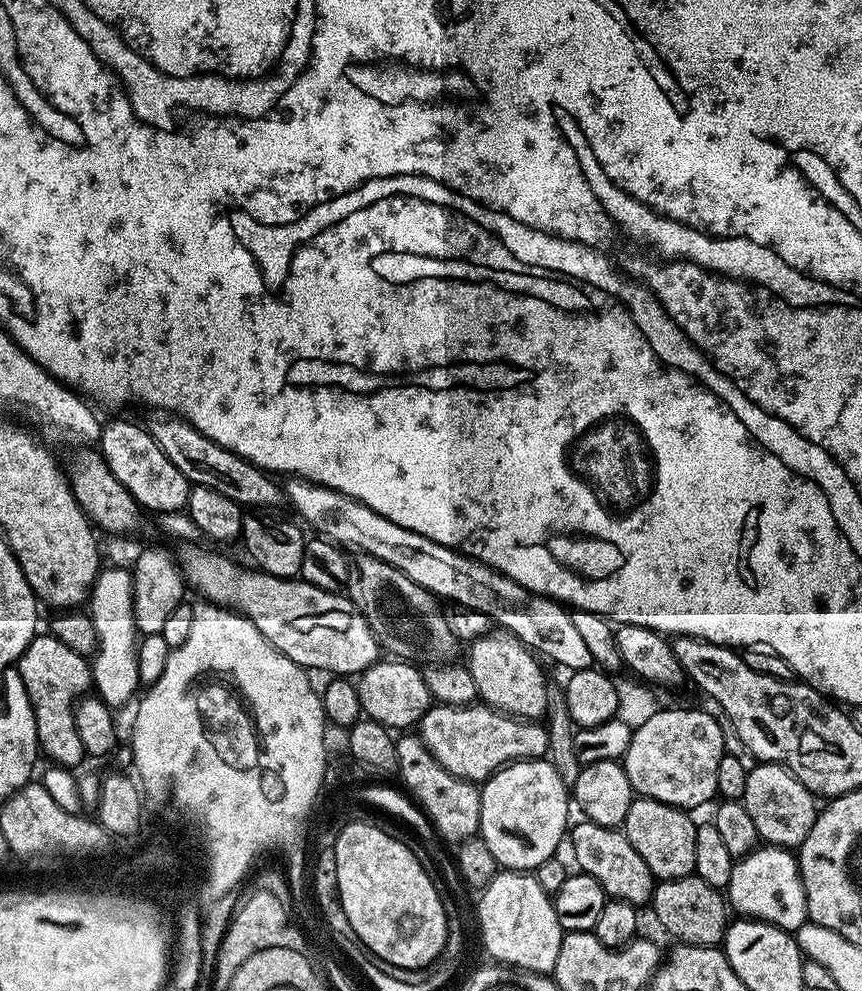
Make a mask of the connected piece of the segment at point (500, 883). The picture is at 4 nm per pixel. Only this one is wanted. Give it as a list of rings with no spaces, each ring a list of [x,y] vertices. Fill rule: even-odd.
[[[511,870],[497,871],[496,877],[479,893],[480,905],[476,908],[476,916],[480,919],[480,940],[489,952],[493,961],[516,970],[555,973],[558,962],[558,950],[562,946],[564,927],[558,922],[558,914],[552,905],[553,897],[542,886],[538,886],[535,875]]]

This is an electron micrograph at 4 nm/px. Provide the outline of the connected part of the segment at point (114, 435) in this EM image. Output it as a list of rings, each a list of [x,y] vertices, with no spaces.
[[[112,420],[103,425],[100,439],[98,441],[98,451],[104,457],[106,466],[118,482],[129,494],[136,499],[136,503],[141,509],[148,508],[155,514],[165,512],[183,512],[188,507],[188,495],[192,489],[187,478],[162,454],[162,446],[154,442],[152,435],[148,433],[143,423],[132,420]]]

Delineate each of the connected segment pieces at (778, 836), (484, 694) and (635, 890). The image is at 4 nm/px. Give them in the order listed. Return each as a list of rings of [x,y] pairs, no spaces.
[[[767,762],[757,763],[755,768],[748,770],[742,802],[754,821],[754,830],[758,830],[764,844],[777,844],[780,848],[793,850],[799,849],[806,834],[810,834],[818,811],[817,797],[806,786],[802,786],[802,782],[798,782],[789,768]]]
[[[490,630],[471,641],[467,648],[466,666],[470,670],[470,678],[474,678],[476,695],[483,703],[522,720],[539,721],[547,713],[550,681],[544,677],[545,665],[513,632]]]
[[[581,819],[579,823],[573,823],[570,828],[570,844],[572,840],[572,852],[576,855],[575,867],[590,874],[590,878],[600,883],[605,897],[625,900],[635,906],[647,905],[652,899],[652,891],[655,890],[658,881],[653,876],[650,866],[642,862],[638,850],[630,846],[623,831],[603,828],[593,820]]]

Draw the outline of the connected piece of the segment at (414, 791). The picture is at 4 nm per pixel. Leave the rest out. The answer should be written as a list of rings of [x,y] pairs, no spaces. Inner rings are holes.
[[[404,734],[397,739],[396,753],[398,766],[396,772],[403,791],[419,805],[421,811],[432,823],[432,827],[445,841],[459,842],[477,835],[480,831],[482,798],[480,788],[471,780],[458,778],[430,754],[430,750],[420,740],[419,735]],[[412,735],[412,736],[408,736]],[[444,836],[445,837],[444,837]]]

